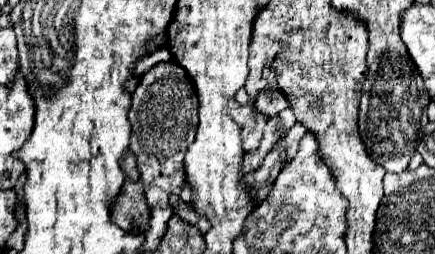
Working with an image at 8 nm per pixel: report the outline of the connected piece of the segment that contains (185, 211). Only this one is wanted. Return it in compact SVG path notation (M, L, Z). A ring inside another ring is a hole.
M172 196L172 208L174 208L174 212L180 216L180 218L184 218L186 222L190 222L190 224L194 224L202 234L206 234L208 232L208 222L206 222L206 218L202 218L192 206L188 206L188 204L184 204L178 196Z

